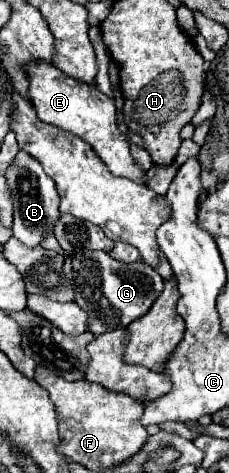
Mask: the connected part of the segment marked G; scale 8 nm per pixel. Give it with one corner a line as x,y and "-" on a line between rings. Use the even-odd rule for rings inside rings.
90,250
66,256
64,272
68,280
72,280
72,288
76,292
76,304
84,308
84,312
88,312
90,316
88,330
96,336
118,328
128,328
130,322
142,318
150,310
154,300
160,296
164,284
160,274
150,264
116,262
108,252
102,250

